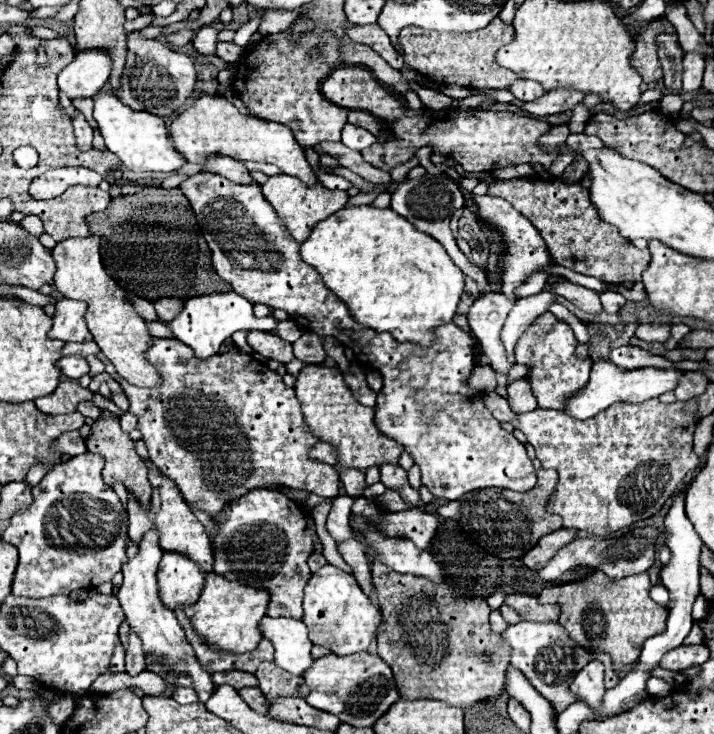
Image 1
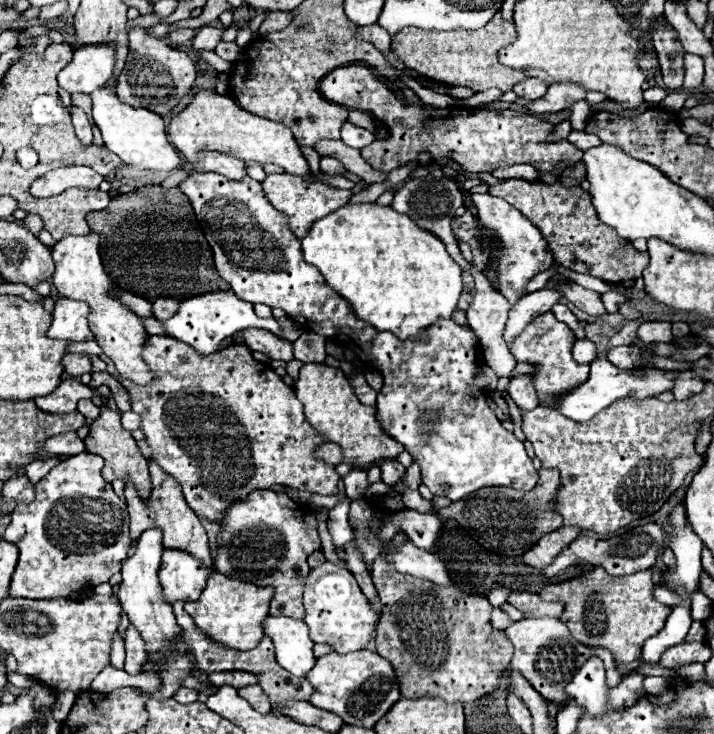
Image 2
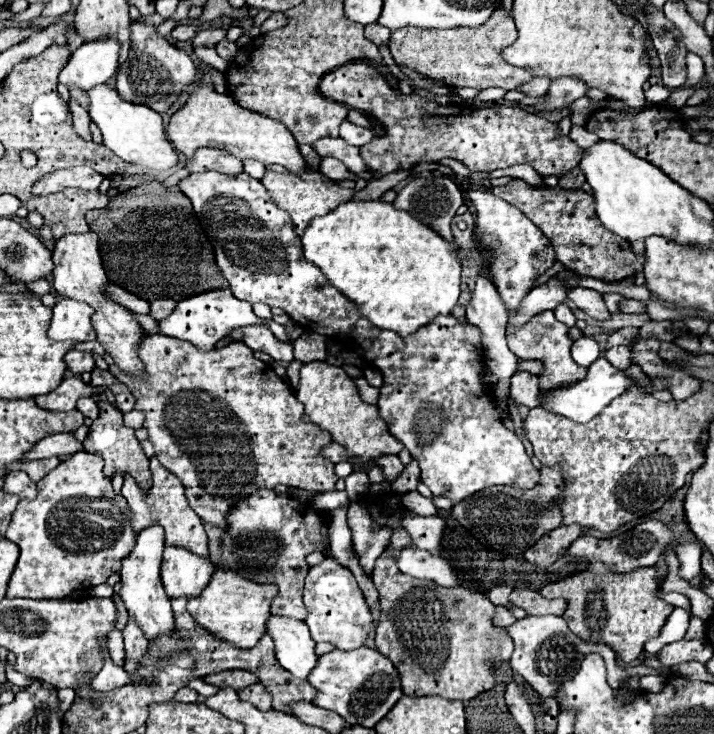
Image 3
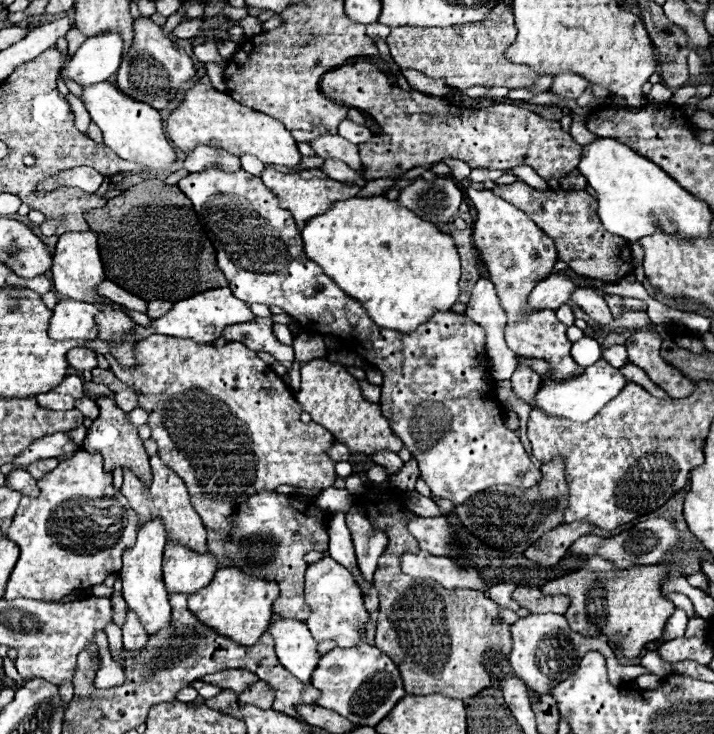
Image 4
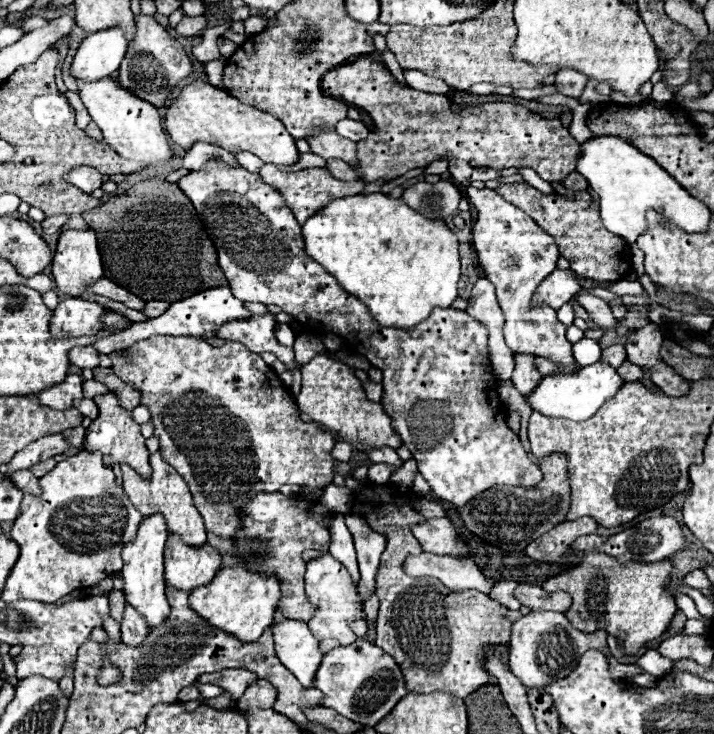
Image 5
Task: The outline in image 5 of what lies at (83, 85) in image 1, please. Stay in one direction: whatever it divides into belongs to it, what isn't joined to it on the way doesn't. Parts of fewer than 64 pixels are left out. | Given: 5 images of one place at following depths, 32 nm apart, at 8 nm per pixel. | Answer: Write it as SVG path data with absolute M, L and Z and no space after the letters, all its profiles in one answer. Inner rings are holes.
M120 26L88 34L70 66L70 74L82 80L100 80L120 68L128 40Z

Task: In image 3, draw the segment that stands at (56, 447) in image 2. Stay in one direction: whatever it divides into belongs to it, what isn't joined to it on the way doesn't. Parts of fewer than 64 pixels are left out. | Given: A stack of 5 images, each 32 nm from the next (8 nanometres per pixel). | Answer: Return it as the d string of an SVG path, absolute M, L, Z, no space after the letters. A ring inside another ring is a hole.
M54 434L54 436L46 436L46 440L40 440L38 444L34 444L34 448L30 452L26 452L24 462L44 460L44 458L62 456L62 454L76 454L82 450L84 450L82 444L72 434Z

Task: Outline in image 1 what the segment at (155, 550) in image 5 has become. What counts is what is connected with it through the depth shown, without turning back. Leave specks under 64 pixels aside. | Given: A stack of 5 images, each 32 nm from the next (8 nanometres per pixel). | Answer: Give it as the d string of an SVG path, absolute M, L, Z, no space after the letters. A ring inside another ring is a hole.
M150 530L142 536L140 544L138 544L138 554L134 558L130 558L124 566L122 566L122 574L124 574L124 582L116 594L116 598L120 600L124 614L128 618L130 628L140 636L144 652L146 654L158 654L162 656L162 664L170 666L170 664L178 664L180 660L186 662L186 668L176 668L180 672L184 672L186 676L190 676L194 680L194 690L198 692L200 702L206 702L214 690L214 684L210 680L210 672L206 672L196 656L194 650L190 648L190 644L184 638L184 630L178 624L174 612L164 606L164 602L160 600L160 590L158 590L158 580L156 580L156 572L158 572L158 564L162 558L162 548L160 548L160 534L156 530Z

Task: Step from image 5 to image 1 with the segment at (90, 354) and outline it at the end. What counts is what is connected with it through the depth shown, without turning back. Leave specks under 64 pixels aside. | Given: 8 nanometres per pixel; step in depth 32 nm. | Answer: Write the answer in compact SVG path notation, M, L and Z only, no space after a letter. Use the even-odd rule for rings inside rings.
M64 356L58 360L58 368L62 370L64 376L74 378L74 380L88 374L88 370L90 370L86 358L82 358L82 356Z

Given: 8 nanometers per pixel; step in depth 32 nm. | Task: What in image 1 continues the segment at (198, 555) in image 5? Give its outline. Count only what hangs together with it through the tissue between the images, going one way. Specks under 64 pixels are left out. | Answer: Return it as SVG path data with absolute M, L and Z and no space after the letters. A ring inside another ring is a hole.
M164 552L158 568L160 598L168 608L178 604L192 604L202 592L202 584L208 572L200 570L198 562L180 552Z

